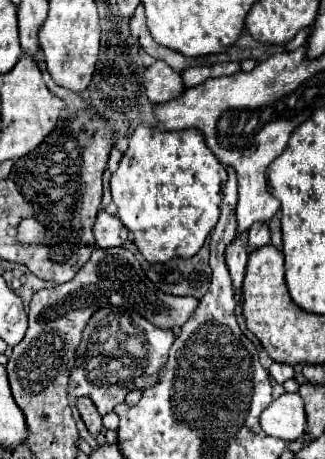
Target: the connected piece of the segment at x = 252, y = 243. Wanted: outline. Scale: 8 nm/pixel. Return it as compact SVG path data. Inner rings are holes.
M256 225L256 229L248 231L248 249L256 251L264 245L270 243L270 233L268 233L268 225Z

